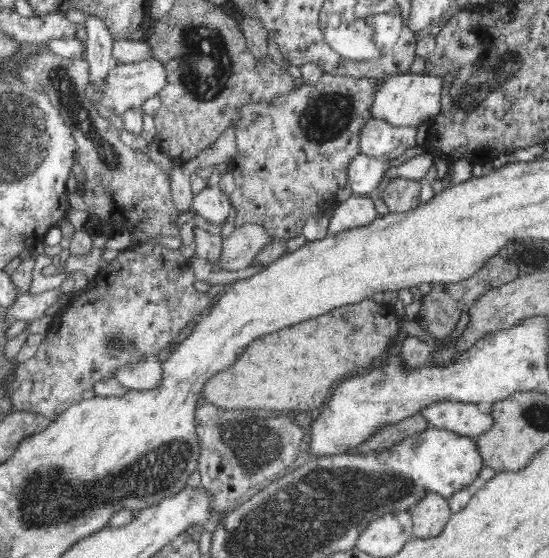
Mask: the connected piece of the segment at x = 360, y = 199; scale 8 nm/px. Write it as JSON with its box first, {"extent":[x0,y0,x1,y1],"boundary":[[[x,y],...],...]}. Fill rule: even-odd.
{"extent":[329,196,379,236],"boundary":[[[351,196],[344,200],[329,219],[330,236],[356,227],[370,225],[379,215],[373,199],[365,196]]]}

